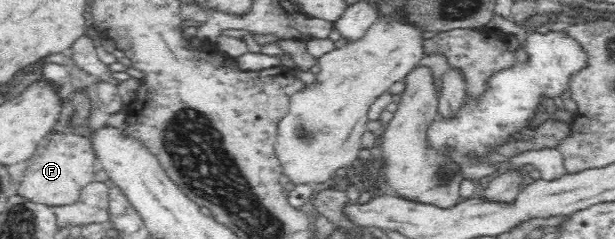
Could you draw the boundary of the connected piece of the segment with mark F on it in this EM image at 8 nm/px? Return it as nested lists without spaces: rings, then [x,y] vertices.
[[[59,128],[45,137],[38,149],[40,151],[26,161],[27,167],[20,178],[18,195],[48,206],[70,205],[78,201],[81,190],[94,182],[98,168],[95,151],[88,137]]]

